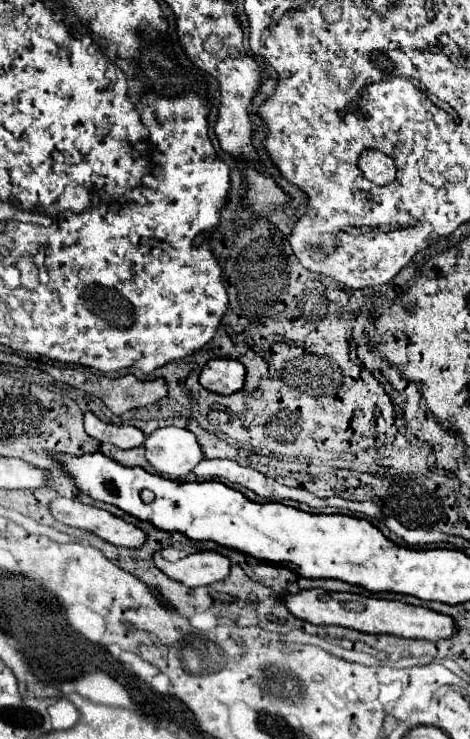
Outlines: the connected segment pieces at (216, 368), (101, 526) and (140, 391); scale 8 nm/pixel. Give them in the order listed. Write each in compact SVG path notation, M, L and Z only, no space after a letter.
M212 359L200 373L200 385L220 395L232 395L244 387L246 367L236 359Z
M58 497L48 505L48 509L60 523L90 531L112 545L140 547L146 539L146 535L136 525L130 525L104 509L96 509L72 499Z
M28 363L32 367L38 367L46 373L50 373L56 381L68 383L76 389L82 389L90 395L96 395L98 399L104 401L104 405L114 413L114 415L122 415L128 409L136 409L136 407L144 407L144 405L152 405L156 401L160 401L162 397L166 397L166 383L164 379L152 379L152 381L138 381L134 375L124 375L118 379L108 379L104 375L98 373L88 373L88 371L80 371L80 369L58 369L50 363Z

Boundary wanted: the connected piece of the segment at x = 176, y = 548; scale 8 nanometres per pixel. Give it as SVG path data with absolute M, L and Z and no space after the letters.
M170 545L152 555L154 565L170 579L186 587L210 585L230 573L230 561L214 551L198 551L190 545Z

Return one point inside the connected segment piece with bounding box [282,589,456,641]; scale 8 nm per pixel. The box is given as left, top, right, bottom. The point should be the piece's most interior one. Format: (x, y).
(318, 606)

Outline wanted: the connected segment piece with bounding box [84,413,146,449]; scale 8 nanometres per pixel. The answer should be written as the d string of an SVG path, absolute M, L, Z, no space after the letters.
M84 413L84 429L90 437L104 441L104 443L112 443L120 449L142 447L142 443L146 439L138 427L108 425L108 423L102 423L94 413Z

